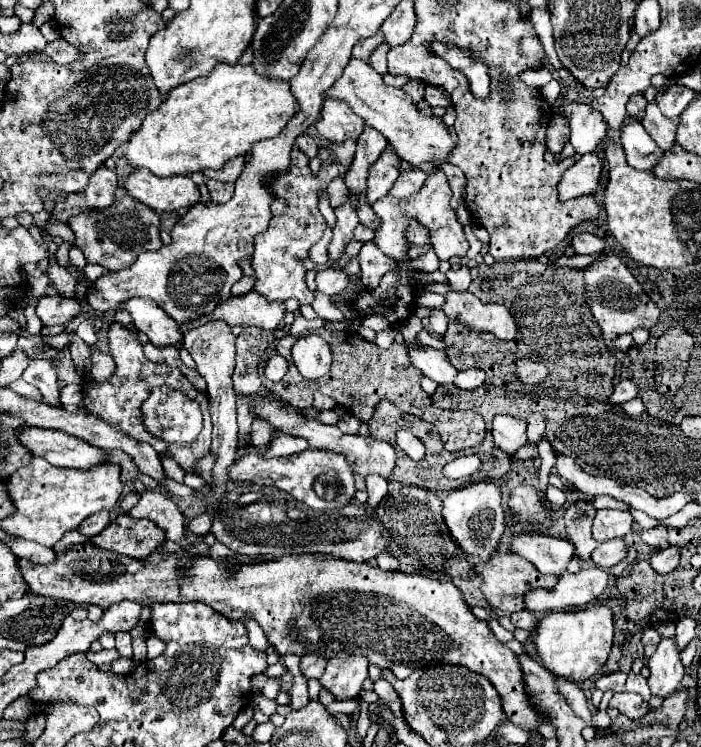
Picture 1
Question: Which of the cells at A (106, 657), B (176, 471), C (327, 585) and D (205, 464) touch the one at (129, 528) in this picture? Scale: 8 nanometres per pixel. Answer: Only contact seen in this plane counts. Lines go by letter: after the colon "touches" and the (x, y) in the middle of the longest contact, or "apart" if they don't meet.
A: apart
B: apart
C: touches (120, 553)
D: apart

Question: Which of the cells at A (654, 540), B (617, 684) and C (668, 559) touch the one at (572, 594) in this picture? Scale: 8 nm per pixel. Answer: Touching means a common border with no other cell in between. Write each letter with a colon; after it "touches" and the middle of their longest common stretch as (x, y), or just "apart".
A: apart
B: apart
C: apart

